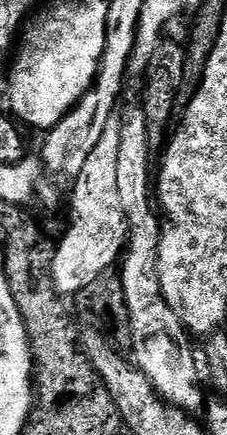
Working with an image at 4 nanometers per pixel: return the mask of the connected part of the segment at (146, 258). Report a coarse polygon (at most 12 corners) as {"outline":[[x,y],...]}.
{"outline":[[121,121],[117,192],[134,364],[163,400],[204,408],[188,326],[159,278],[153,150]]}

